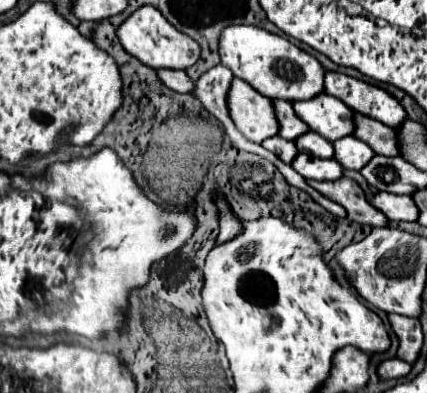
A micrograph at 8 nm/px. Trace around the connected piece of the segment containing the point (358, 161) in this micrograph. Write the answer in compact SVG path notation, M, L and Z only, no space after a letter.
M345 136L345 138L335 140L333 148L335 148L333 158L343 168L349 168L349 170L361 170L375 156L375 152L363 140L355 136Z

